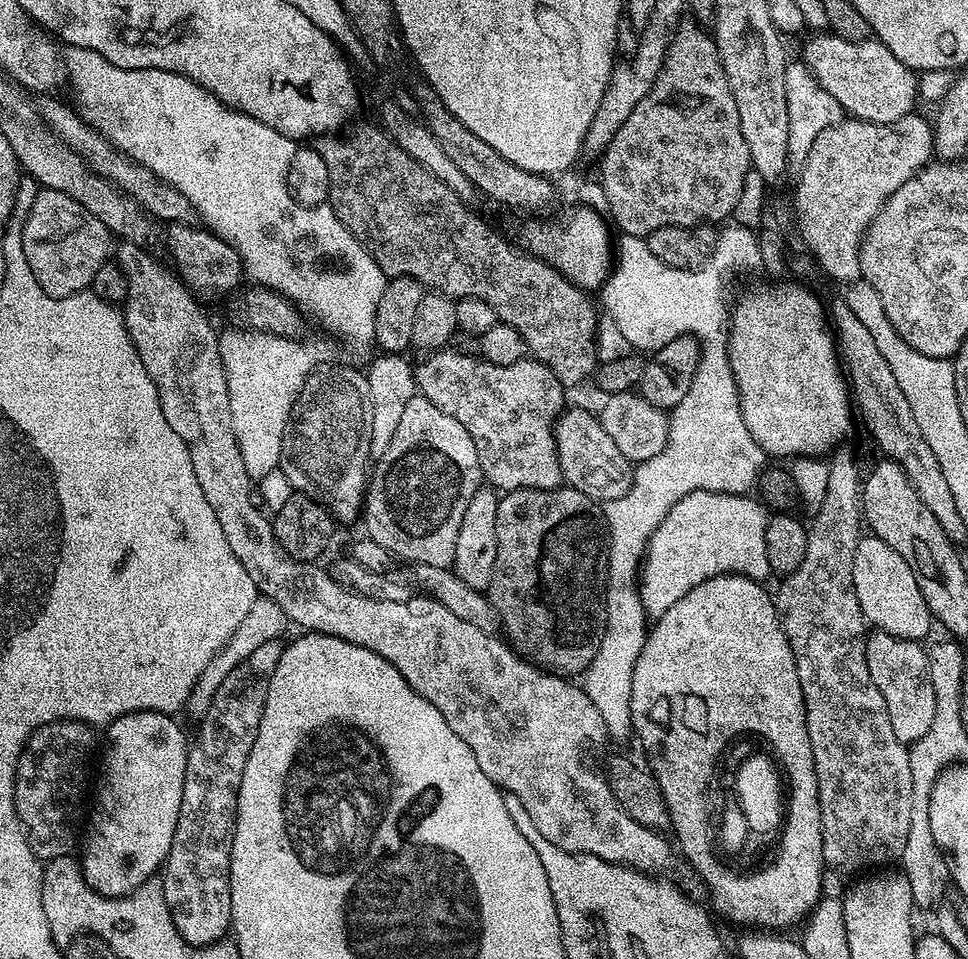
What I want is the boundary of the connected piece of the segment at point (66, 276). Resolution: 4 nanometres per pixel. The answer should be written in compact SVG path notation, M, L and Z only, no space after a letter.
M49 188L37 193L28 208L24 229L20 228L18 234L22 238L22 250L26 252L30 270L33 275L42 276L38 278L40 290L53 300L66 300L79 292L89 291L94 282L94 274L98 274L98 266L109 263L110 253L114 248L112 233L102 222L98 222L98 218L94 218L94 214L90 214L90 210L86 210L86 206L78 206L74 198Z

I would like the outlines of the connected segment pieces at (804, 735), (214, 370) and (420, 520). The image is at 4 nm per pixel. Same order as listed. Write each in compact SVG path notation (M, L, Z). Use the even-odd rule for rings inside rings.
M715 576L706 582L702 582L702 586L696 586L694 590L690 590L690 594L686 594L686 598L678 598L678 602L674 602L674 606L670 606L670 610L666 610L666 614L662 614L655 621L654 627L648 633L648 637L644 639L644 649L642 650L642 654L638 654L638 658L633 663L634 674L632 675L632 701L630 702L630 714L632 715L632 731L635 739L640 739L640 744L644 747L645 754L648 755L648 761L646 761L647 767L650 769L652 775L655 776L658 786L662 790L662 798L666 798L666 806L668 807L668 813L672 819L672 823L670 825L671 831L676 831L677 836L680 838L694 838L696 840L696 846L686 847L684 854L689 858L689 866L692 867L694 871L700 872L701 878L704 879L705 886L708 887L710 891L714 892L716 899L712 902L713 906L716 907L726 919L733 920L736 924L748 924L744 926L751 926L756 930L784 930L784 927L786 927L787 924L796 924L801 919L799 922L800 924L801 921L809 915L812 909L816 907L817 901L820 900L822 896L822 878L824 876L808 876L808 878L806 878L806 888L804 888L804 890L800 888L798 892L788 894L788 896L780 896L778 892L774 892L772 896L756 896L756 894L758 894L758 884L760 884L760 880L770 880L770 878L772 878L772 880L776 880L776 874L778 874L778 872L764 872L763 874L752 876L752 880L740 880L740 876L732 876L732 872L724 872L716 865L716 856L712 856L712 848L702 847L708 840L708 828L704 825L704 815L706 815L706 809L704 808L704 780L708 776L708 772L712 772L712 756L716 756L716 764L720 764L720 780L724 780L724 784L720 784L720 788L724 788L724 796L736 796L736 800L752 800L752 804L756 804L756 800L760 800L760 804L772 804L772 800L780 800L780 808L792 808L792 817L788 820L788 836L784 836L784 848L810 848L812 840L810 840L808 836L810 836L812 826L814 826L814 824L812 824L812 816L820 816L818 778L816 777L816 771L814 770L814 750L810 750L810 734L806 730L806 706L804 705L802 686L798 682L798 666L794 666L794 654L790 650L790 642L786 638L786 634L782 631L782 629L780 629L780 618L776 614L776 605L775 603L770 602L770 596L767 596L767 594L764 593L764 587L765 585L763 583L748 580L745 576ZM780 752L788 752L788 754L792 754L792 752L794 752L794 756L796 756L798 774L800 774L800 778L802 778L802 786L800 786L800 790L798 790L798 818L796 818L796 776L789 777L788 767L786 767L785 760L780 757Z
M124 242L114 252L120 269L126 274L128 287L122 305L124 325L134 346L139 346L149 372L160 385L168 420L181 436L187 437L192 447L196 473L208 494L210 510L218 514L222 534L226 534L226 542L230 542L234 558L242 562L242 570L250 574L250 582L254 582L257 593L278 602L289 621L304 628L300 630L342 638L378 654L386 663L395 666L400 677L422 698L426 698L426 702L433 704L438 714L450 722L450 730L454 730L454 734L474 750L474 758L478 758L482 774L486 774L497 788L517 796L522 806L526 806L530 818L534 818L534 826L538 826L538 834L542 834L546 842L554 842L554 846L565 848L567 852L597 856L611 864L623 864L637 872L664 874L672 864L672 848L663 840L665 837L634 822L618 798L614 798L607 775L603 771L595 772L588 765L584 751L591 744L606 740L606 733L598 706L590 702L579 683L536 667L513 651L499 635L478 630L478 626L470 622L462 622L462 618L450 614L450 610L436 600L416 598L405 604L378 601L343 586L328 568L319 568L319 563L295 560L282 550L272 529L272 520L260 513L261 505L254 499L254 481L247 473L231 424L230 391L227 390L226 370L219 352L218 329L200 309L201 301L182 280L171 271L168 273L148 250L141 245Z
M414 395L406 404L406 410L399 419L398 428L394 433L394 438L390 441L390 446L386 449L386 454L383 454L380 460L375 461L370 472L368 491L364 494L362 507L362 521L364 520L365 526L368 527L367 539L378 542L378 546L385 548L393 557L401 556L404 559L401 561L426 566L449 567L454 558L454 546L458 546L458 529L462 527L462 517L466 514L466 506L470 506L470 498L474 498L474 494L481 486L482 473L478 462L478 450L474 450L474 438L470 438L470 434L466 434L466 426L462 426L462 422L450 418L450 414L438 410L438 406L434 406L434 402L430 402L425 396Z

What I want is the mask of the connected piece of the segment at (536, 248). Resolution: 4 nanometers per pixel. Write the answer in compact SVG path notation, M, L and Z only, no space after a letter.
M585 206L576 209L560 224L532 224L524 232L527 251L539 256L553 268L557 268L571 284L585 290L599 289L609 276L614 260L614 244L608 241L608 224L601 213Z

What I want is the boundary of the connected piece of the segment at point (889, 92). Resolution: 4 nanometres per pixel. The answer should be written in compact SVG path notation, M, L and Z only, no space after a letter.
M831 34L809 36L812 37L804 44L803 64L851 119L889 124L915 109L912 107L918 103L917 73L898 62L882 41L869 38L862 42L846 42L846 38Z

